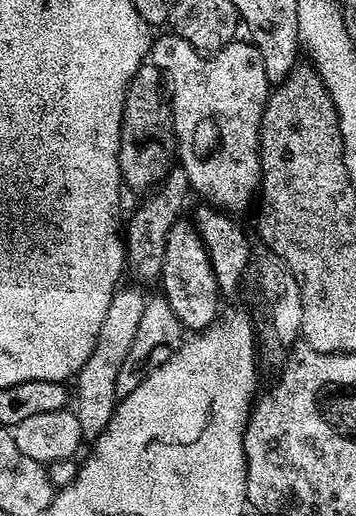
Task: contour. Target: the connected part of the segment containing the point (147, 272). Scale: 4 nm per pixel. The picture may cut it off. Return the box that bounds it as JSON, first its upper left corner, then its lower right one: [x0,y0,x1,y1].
[124,166,191,283]

